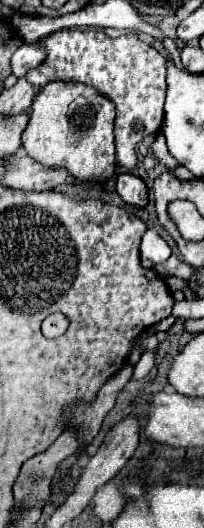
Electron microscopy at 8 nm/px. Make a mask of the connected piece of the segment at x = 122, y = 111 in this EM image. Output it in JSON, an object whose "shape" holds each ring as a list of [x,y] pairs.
{"shape":[[[58,30],[40,44],[48,50],[46,62],[30,70],[26,78],[36,88],[42,88],[52,80],[76,80],[96,86],[98,92],[108,96],[116,104],[116,160],[124,170],[132,170],[136,166],[136,144],[162,130],[166,58],[152,44],[140,42],[134,34],[110,38],[104,30]]]}

